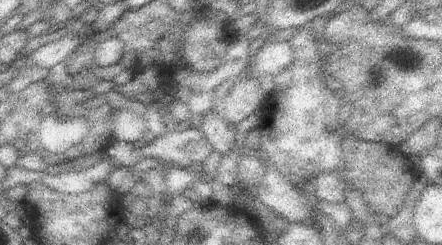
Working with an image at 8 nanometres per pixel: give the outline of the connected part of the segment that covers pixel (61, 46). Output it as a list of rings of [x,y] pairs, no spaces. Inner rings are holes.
[[[71,30],[64,37],[42,44],[28,55],[25,64],[35,65],[50,71],[56,64],[71,59],[80,44],[80,35]]]

